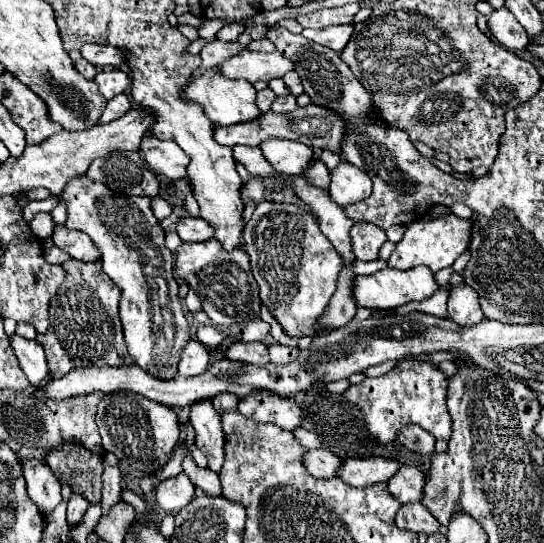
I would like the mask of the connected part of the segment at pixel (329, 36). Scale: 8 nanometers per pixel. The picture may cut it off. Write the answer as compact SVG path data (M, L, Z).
M337 25L337 27L323 29L323 31L303 29L303 35L311 41L317 41L317 43L341 53L345 49L345 45L349 43L349 37L353 35L353 25Z

